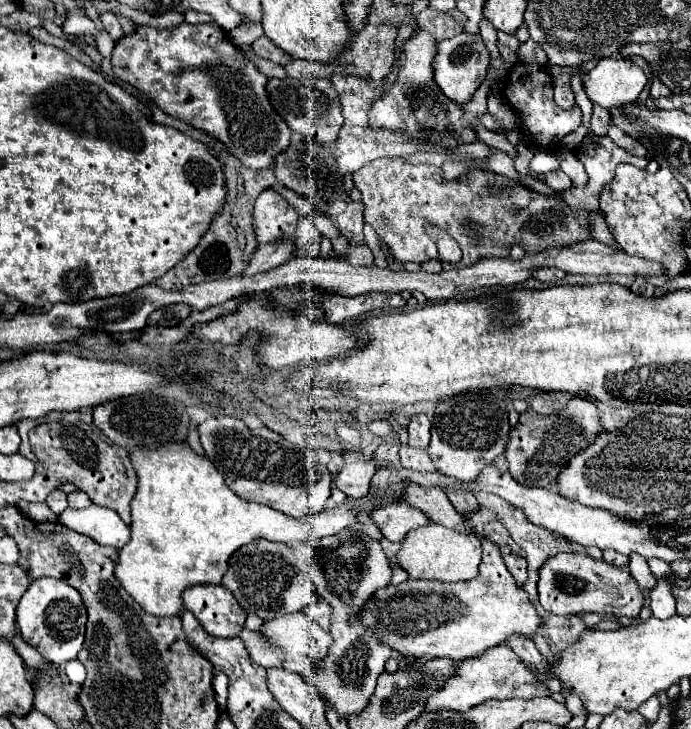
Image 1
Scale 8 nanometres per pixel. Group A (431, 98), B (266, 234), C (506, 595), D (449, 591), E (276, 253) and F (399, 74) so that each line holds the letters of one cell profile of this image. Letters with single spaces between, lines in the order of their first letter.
A F
B
C D
E

